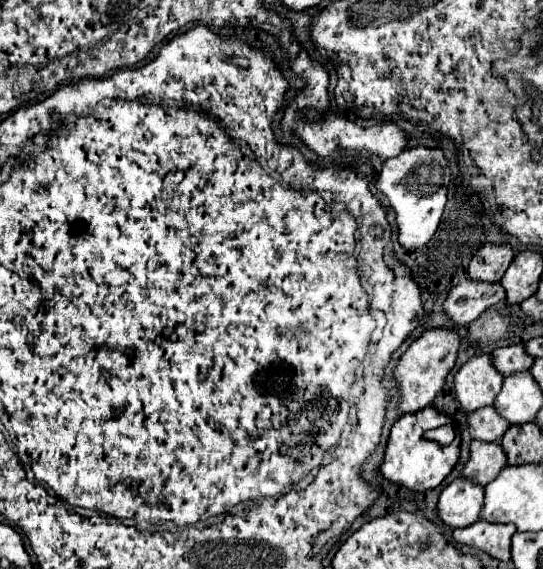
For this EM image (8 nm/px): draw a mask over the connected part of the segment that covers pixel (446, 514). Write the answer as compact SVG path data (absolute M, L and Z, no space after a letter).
M455 479L441 491L437 501L437 515L451 529L467 527L479 519L481 505L483 487L467 479Z

